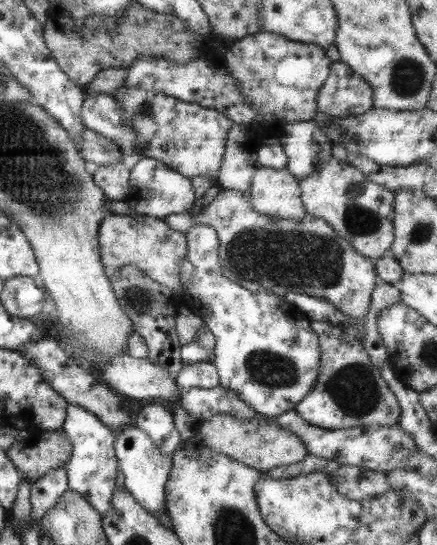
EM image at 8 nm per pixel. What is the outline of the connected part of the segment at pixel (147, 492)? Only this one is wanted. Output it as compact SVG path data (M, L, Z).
M130 426L116 437L115 455L119 462L119 472L124 475L124 486L129 490L134 500L159 520L160 515L168 515L166 511L165 484L171 469L171 456L164 456L156 448L154 441L146 432Z

